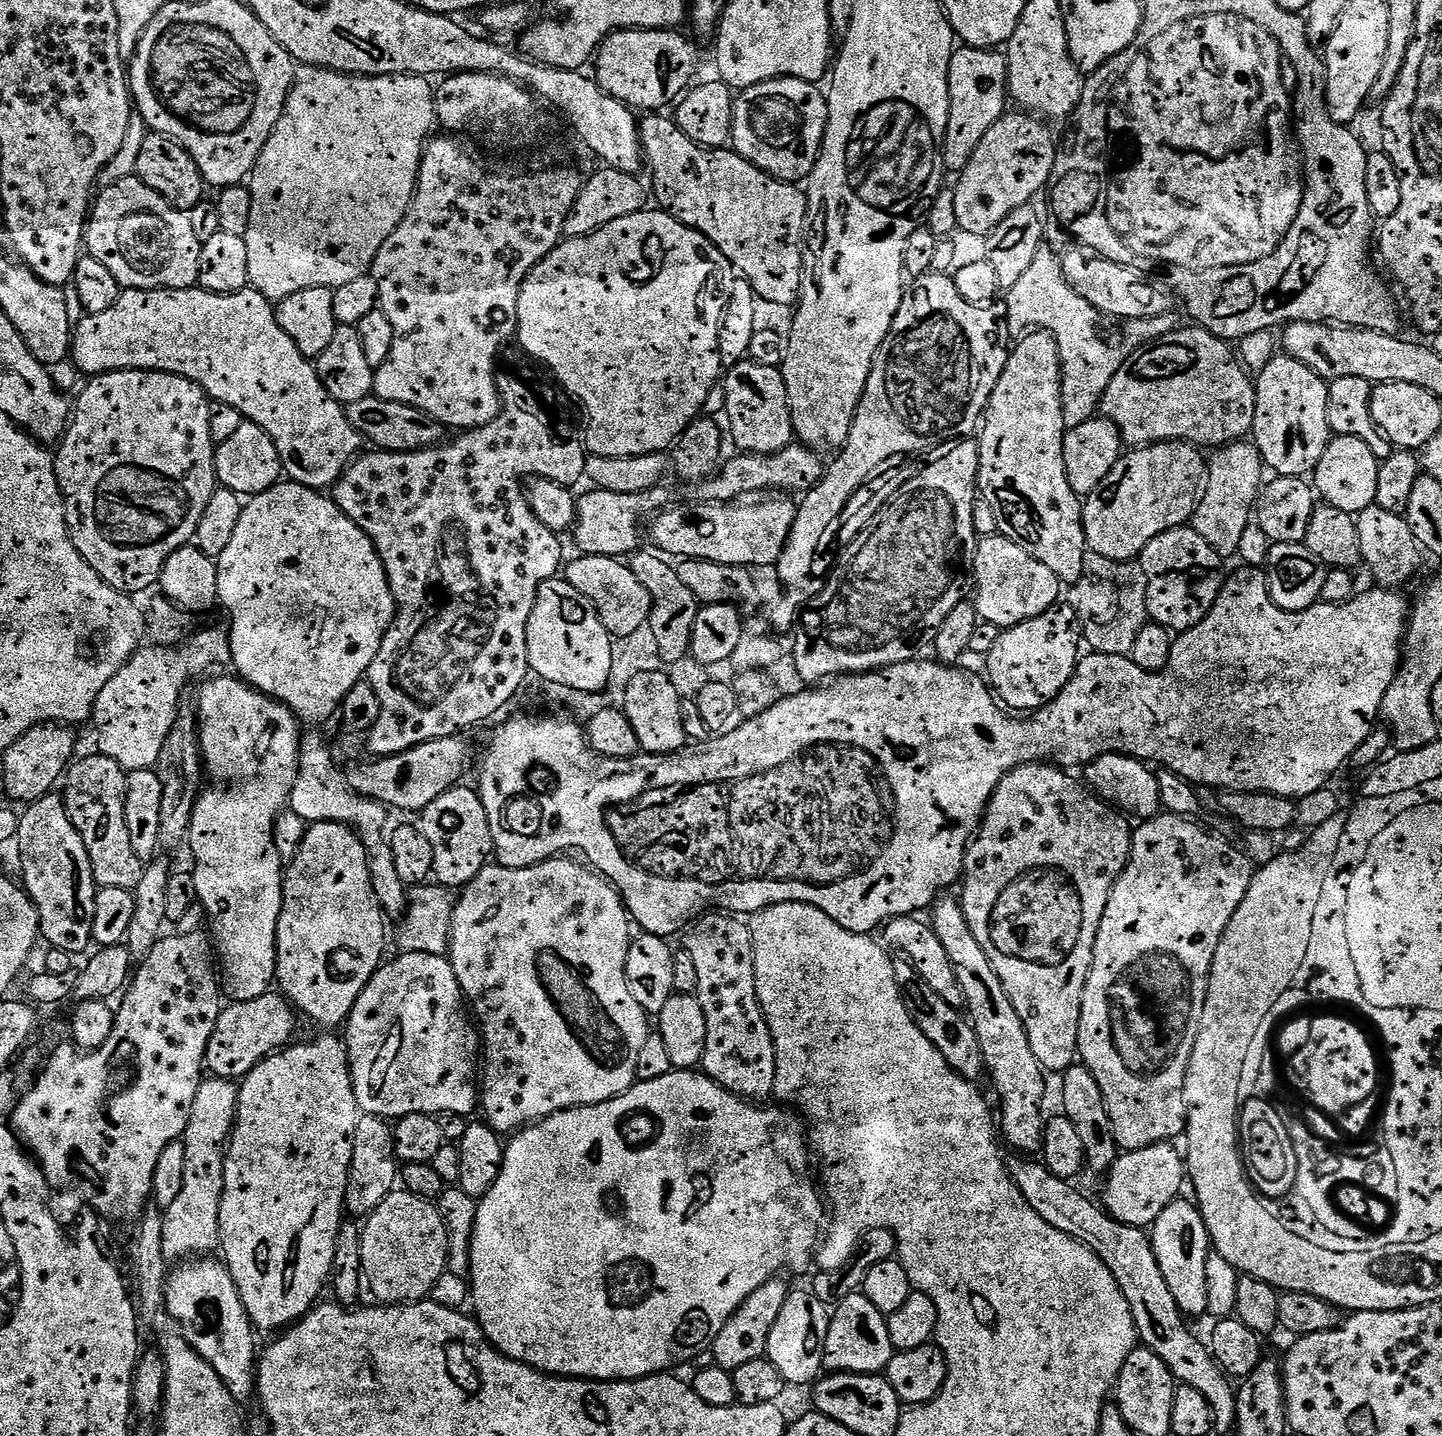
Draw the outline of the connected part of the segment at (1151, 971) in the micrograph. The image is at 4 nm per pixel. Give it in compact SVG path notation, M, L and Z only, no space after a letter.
M1159 814L1152 819L1145 819L1132 835L1132 856L1124 868L1123 874L1116 880L1115 887L1108 899L1106 910L1102 914L1102 922L1098 930L1098 938L1094 946L1092 969L1082 994L1082 1010L1078 1026L1078 1056L1083 1067L1098 1078L1098 1086L1102 1086L1104 1101L1110 1114L1112 1132L1116 1135L1117 1145L1121 1149L1131 1150L1145 1148L1151 1144L1163 1144L1175 1141L1175 1136L1183 1137L1188 1126L1188 1099L1184 1097L1186 1074L1190 1066L1190 1058L1194 1054L1194 1042L1200 1033L1202 1010L1206 1006L1208 979L1214 962L1214 954L1218 950L1218 942L1222 942L1222 934L1226 926L1234 918L1234 914L1242 906L1246 894L1252 885L1254 864L1238 847L1235 848L1224 836L1215 836L1196 825L1195 819L1186 816Z

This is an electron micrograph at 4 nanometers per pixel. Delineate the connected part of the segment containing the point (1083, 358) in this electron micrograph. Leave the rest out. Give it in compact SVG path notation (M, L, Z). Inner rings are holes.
M1041 246L1038 254L1034 254L1034 262L1030 262L1022 278L1007 289L1008 312L1017 316L1024 324L1032 324L1033 329L1043 330L1051 334L1058 342L1060 351L1060 397L1064 411L1064 423L1068 428L1077 428L1082 422L1093 419L1097 415L1100 402L1104 399L1106 390L1118 374L1126 357L1151 344L1153 340L1175 332L1181 327L1182 320L1172 316L1171 311L1161 316L1152 316L1149 320L1129 320L1124 332L1124 340L1111 344L1100 337L1100 321L1102 315L1090 304L1078 290L1074 290L1066 282L1064 266L1059 255Z

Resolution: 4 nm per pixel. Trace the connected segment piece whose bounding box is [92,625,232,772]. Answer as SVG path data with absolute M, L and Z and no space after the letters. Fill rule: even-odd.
M212 626L210 628L199 629L195 635L179 644L157 644L158 646L142 646L124 664L122 670L118 672L102 688L101 694L95 703L93 712L93 725L96 724L96 734L98 736L97 751L106 757L118 762L125 771L133 772L140 769L153 769L162 750L165 748L166 738L169 737L170 730L173 729L174 722L179 716L180 706L174 698L166 698L166 692L174 692L182 689L191 674L200 674L212 666L222 664L229 667L232 662L232 651L229 649L229 627Z

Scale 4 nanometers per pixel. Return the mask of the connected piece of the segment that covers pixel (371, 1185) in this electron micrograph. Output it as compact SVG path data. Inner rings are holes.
M361 1115L359 1122L356 1123L352 1164L348 1168L348 1189L344 1199L347 1211L361 1218L371 1216L372 1211L394 1191L397 1184L398 1161L393 1125L383 1116Z

